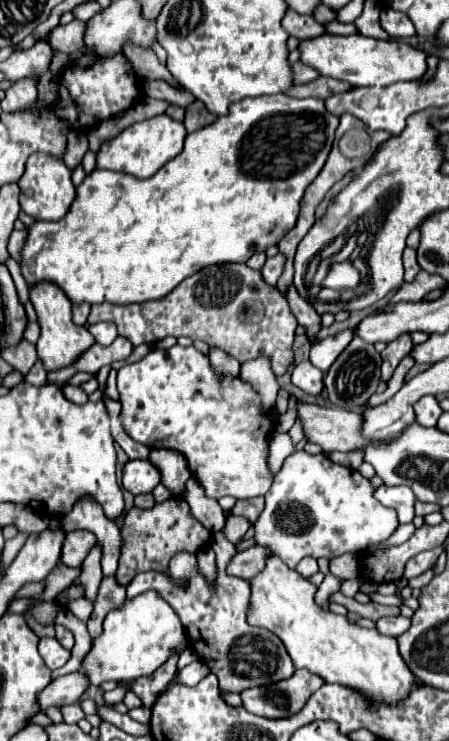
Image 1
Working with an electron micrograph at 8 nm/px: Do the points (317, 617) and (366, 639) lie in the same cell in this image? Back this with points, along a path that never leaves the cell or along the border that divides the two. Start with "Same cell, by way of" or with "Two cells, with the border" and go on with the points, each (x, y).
Same cell, by way of (341, 629)

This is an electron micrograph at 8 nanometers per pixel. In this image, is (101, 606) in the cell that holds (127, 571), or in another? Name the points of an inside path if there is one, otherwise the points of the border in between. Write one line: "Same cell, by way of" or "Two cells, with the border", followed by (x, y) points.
Two cells, with the border (115, 576), (117, 578), (117, 581), (120, 584), (122, 584), (122, 586), (127, 587)

